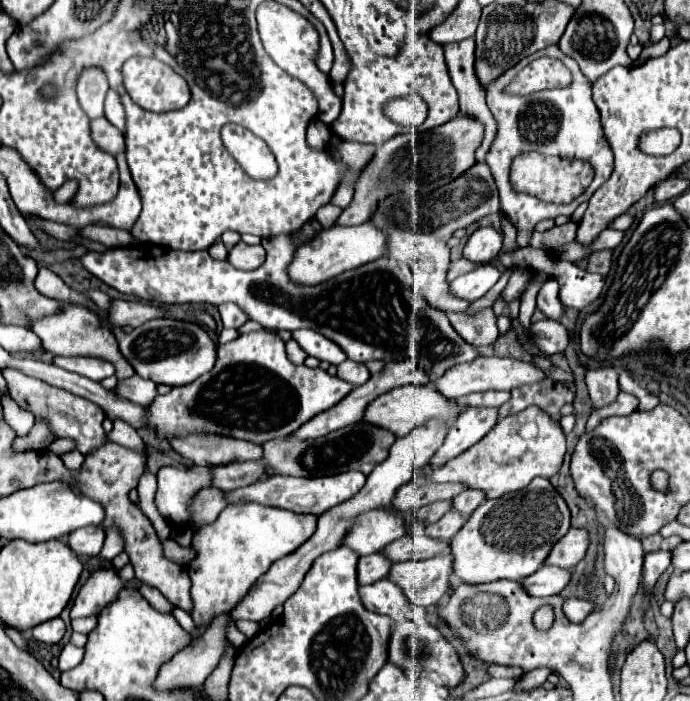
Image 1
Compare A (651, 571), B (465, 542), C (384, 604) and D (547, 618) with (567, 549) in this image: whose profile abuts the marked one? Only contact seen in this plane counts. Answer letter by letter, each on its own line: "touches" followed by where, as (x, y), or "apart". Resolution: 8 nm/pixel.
A: apart
B: touches (555, 544)
C: apart
D: apart

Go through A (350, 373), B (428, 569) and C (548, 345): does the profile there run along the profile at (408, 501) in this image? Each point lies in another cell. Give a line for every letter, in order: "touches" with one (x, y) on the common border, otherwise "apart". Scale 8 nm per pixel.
A: apart
B: apart
C: apart

